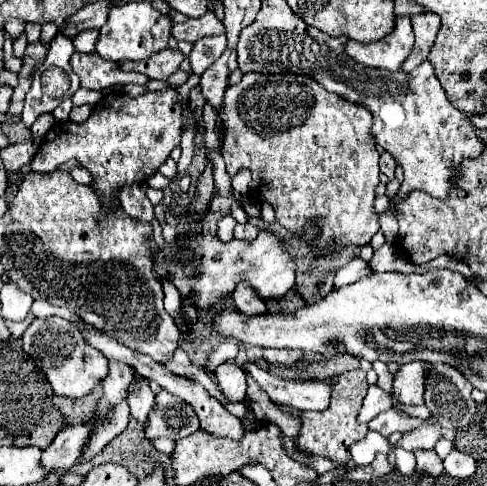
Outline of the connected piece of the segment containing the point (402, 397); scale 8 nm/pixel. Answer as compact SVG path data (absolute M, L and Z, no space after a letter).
M408 362L398 368L394 374L394 398L406 406L424 404L424 378L426 378L426 362Z

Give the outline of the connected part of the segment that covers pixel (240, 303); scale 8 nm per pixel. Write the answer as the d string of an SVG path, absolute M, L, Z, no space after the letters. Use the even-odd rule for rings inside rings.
M240 284L234 292L234 304L240 312L244 312L246 316L258 316L258 314L266 314L266 302L258 296L254 296L254 290L248 284Z

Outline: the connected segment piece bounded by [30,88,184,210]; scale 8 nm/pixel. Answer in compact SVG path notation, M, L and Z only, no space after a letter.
M176 90L146 92L138 98L110 92L92 108L92 116L84 124L56 122L32 158L30 170L46 174L68 160L78 160L92 174L92 188L102 198L102 206L116 210L120 208L116 192L122 186L140 184L154 176L170 152L180 146L182 130L182 102Z

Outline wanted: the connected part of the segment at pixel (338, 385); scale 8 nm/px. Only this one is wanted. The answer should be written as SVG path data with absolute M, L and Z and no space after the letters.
M350 370L330 380L334 384L330 408L324 412L304 412L302 414L302 432L298 438L298 446L312 456L324 456L336 462L348 462L351 459L350 446L368 433L367 425L356 420L362 407L362 400L368 390L366 374L362 370Z

